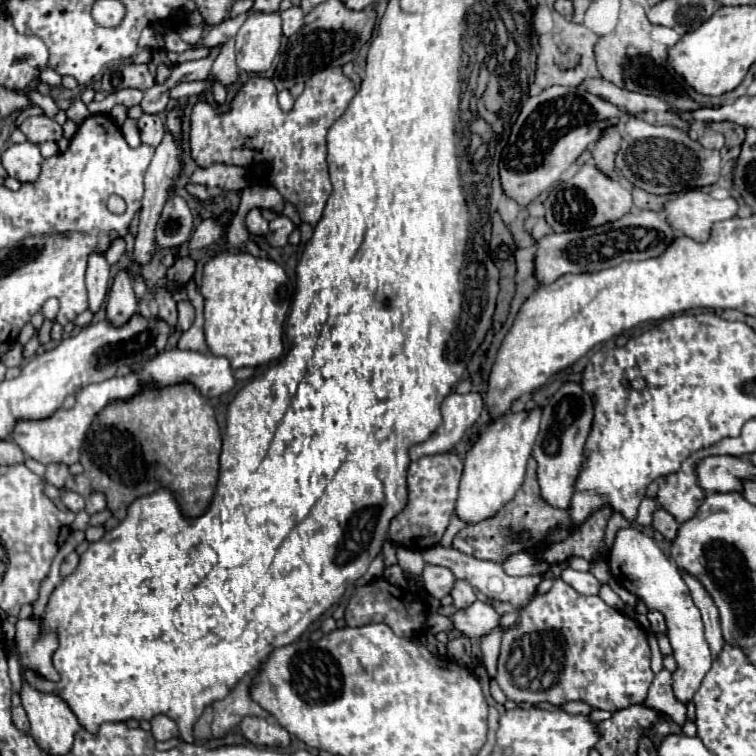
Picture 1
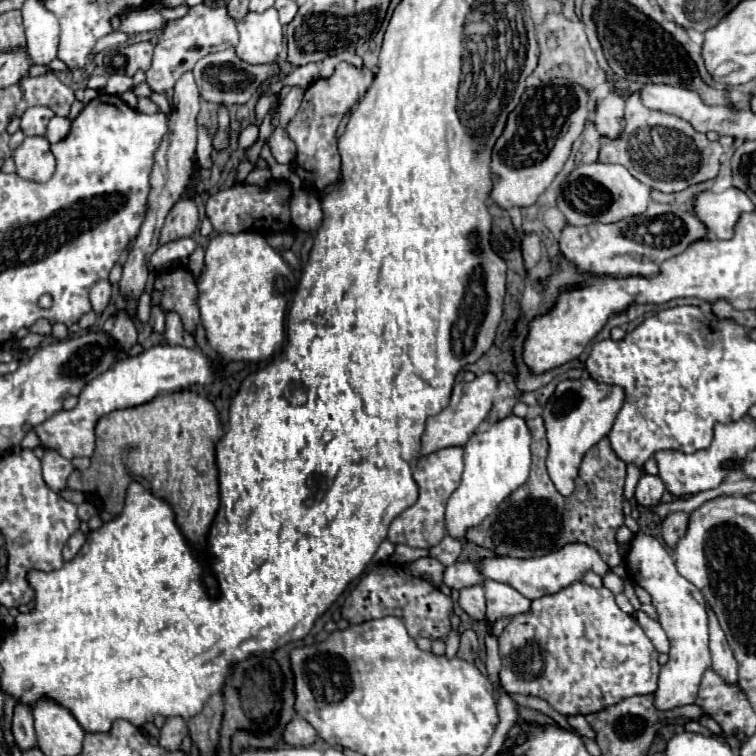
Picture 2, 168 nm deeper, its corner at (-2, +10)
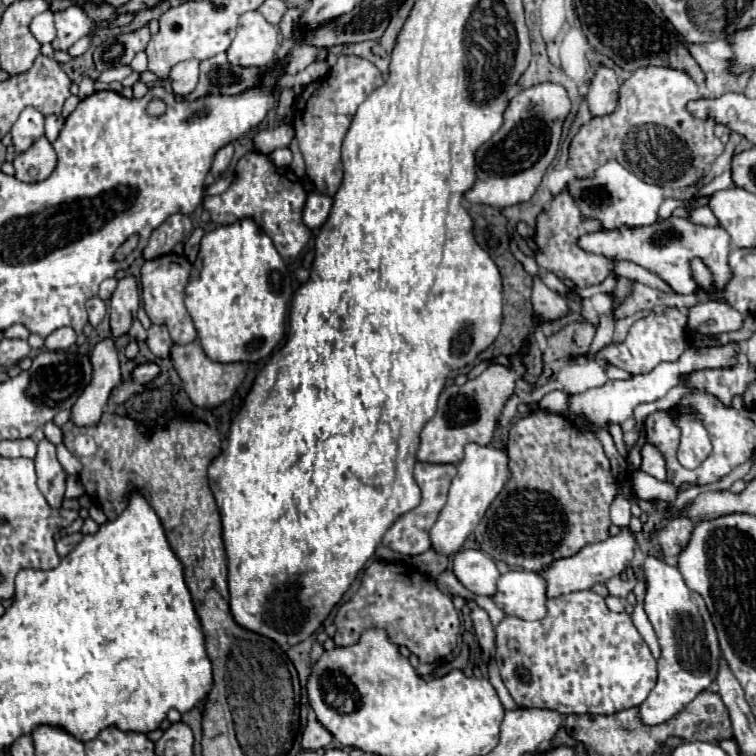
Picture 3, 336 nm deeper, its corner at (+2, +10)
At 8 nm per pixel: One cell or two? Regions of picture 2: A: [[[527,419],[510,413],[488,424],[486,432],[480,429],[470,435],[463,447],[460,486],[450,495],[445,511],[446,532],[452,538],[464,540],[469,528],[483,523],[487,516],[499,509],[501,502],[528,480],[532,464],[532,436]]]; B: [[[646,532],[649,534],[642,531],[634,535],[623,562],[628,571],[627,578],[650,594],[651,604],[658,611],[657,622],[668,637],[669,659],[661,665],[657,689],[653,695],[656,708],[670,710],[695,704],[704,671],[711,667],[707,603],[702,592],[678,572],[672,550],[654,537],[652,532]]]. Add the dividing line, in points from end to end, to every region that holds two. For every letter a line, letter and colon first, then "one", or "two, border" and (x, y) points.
A: one
B: one

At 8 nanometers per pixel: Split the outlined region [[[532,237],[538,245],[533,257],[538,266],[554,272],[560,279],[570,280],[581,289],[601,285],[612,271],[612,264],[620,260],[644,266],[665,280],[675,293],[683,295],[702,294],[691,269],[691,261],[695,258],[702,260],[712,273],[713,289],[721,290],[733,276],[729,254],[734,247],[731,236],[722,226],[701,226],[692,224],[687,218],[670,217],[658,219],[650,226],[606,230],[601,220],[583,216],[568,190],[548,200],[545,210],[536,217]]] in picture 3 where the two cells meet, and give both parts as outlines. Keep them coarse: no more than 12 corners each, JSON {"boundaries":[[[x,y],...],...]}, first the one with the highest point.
{"boundaries":[[[568,190],[548,200],[532,234],[540,268],[579,288],[601,285],[606,256],[582,235],[604,230]],[[687,218],[582,235],[585,252],[628,260],[678,294],[702,294],[691,261],[713,289],[733,276],[734,247],[720,225]]]}

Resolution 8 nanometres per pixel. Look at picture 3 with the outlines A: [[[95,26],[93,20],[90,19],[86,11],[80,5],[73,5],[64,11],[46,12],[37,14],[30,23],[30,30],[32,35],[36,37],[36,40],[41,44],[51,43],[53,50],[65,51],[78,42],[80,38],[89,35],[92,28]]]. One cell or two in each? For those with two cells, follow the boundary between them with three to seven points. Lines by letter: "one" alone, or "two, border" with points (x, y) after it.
A: two, border (53, 13), (52, 17), (56, 35), (51, 43)

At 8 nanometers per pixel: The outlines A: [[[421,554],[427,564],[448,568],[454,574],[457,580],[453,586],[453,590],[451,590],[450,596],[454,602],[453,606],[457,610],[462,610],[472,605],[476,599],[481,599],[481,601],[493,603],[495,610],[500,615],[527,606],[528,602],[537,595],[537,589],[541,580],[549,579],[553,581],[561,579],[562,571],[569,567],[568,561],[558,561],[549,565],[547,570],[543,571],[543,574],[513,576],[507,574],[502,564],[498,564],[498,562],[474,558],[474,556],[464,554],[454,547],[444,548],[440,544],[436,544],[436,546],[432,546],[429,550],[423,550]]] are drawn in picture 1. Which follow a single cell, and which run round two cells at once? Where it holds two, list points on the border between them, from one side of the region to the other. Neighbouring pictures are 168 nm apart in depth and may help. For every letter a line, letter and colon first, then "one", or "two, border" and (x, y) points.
A: two, border (457, 579), (463, 578), (472, 587), (477, 598)

